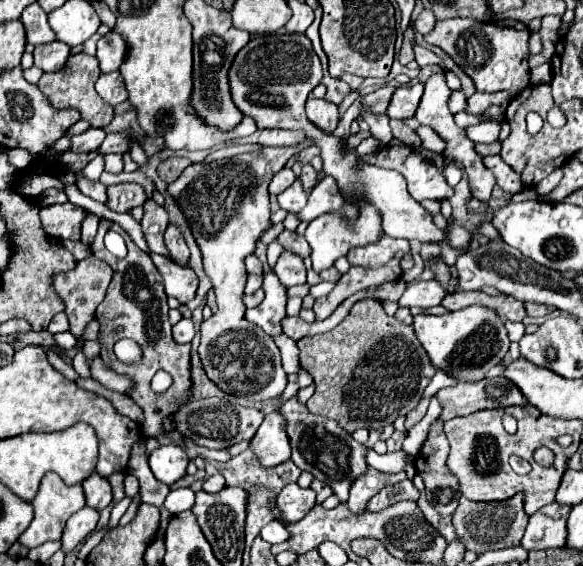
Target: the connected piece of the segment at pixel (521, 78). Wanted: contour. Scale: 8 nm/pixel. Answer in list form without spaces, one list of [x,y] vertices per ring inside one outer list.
[[[451,18],[437,22],[425,40],[443,48],[473,78],[477,92],[507,90],[517,96],[525,86],[529,86],[529,34],[529,28],[517,20],[479,22],[473,18]]]

